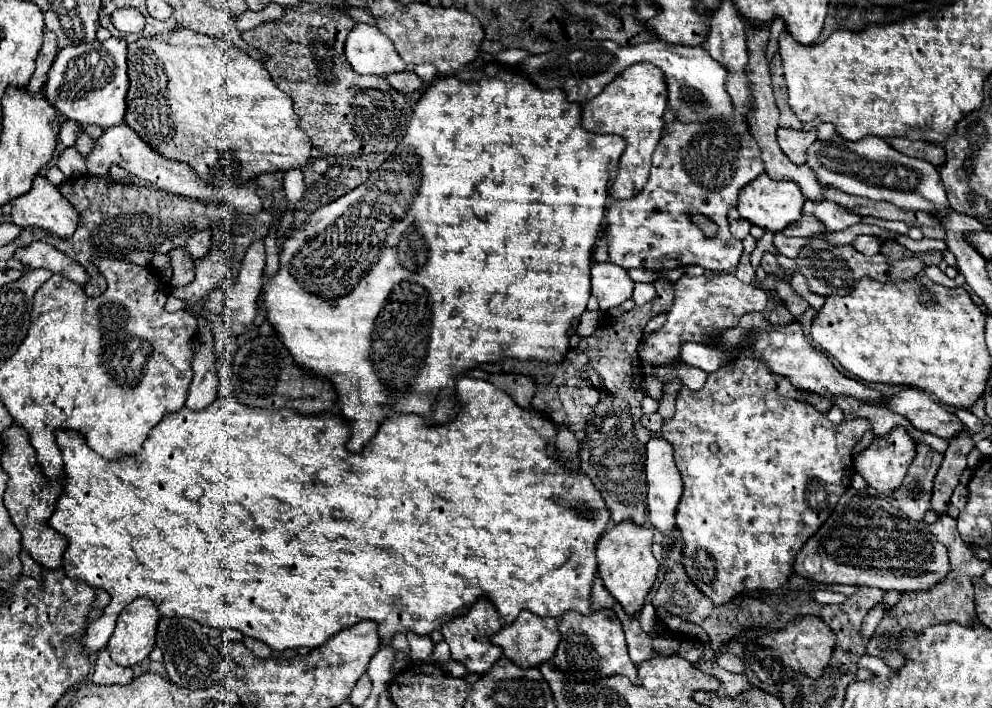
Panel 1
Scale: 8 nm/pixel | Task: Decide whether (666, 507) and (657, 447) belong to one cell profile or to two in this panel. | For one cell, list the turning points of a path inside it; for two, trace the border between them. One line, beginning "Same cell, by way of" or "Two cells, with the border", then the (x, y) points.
Same cell, by way of (667, 507)

